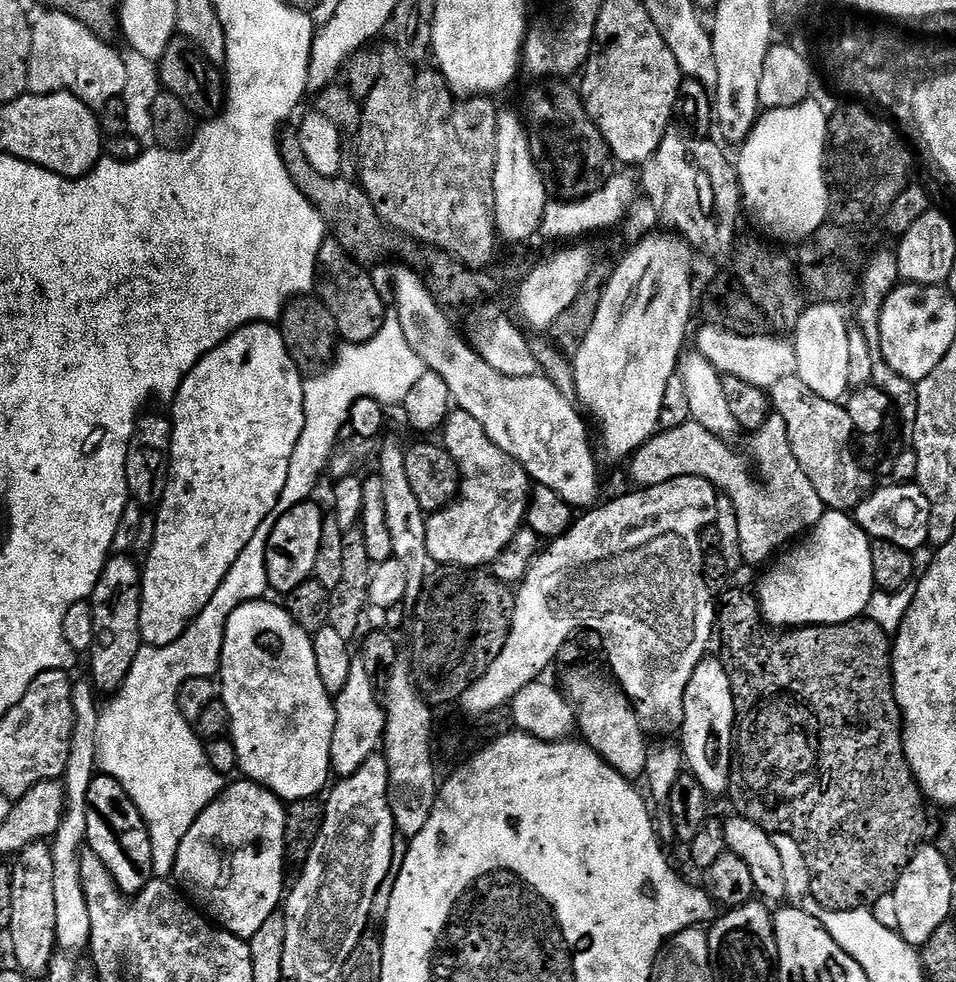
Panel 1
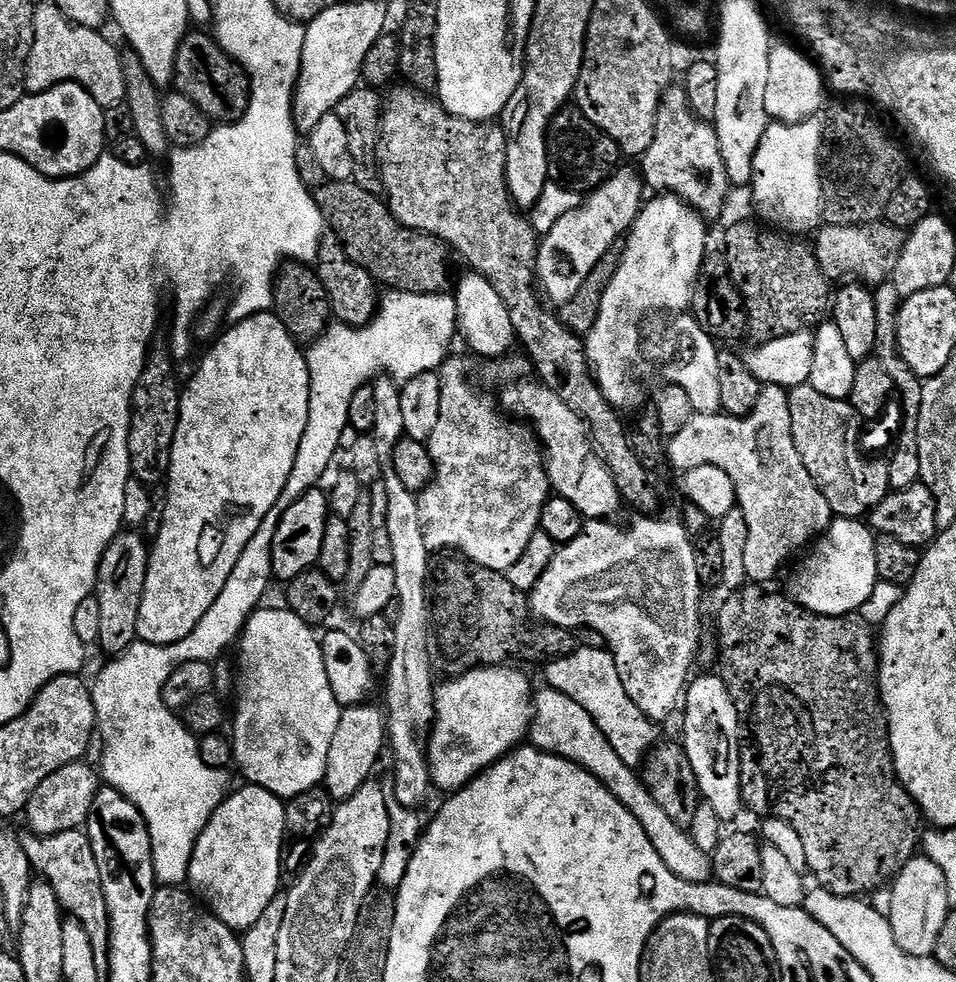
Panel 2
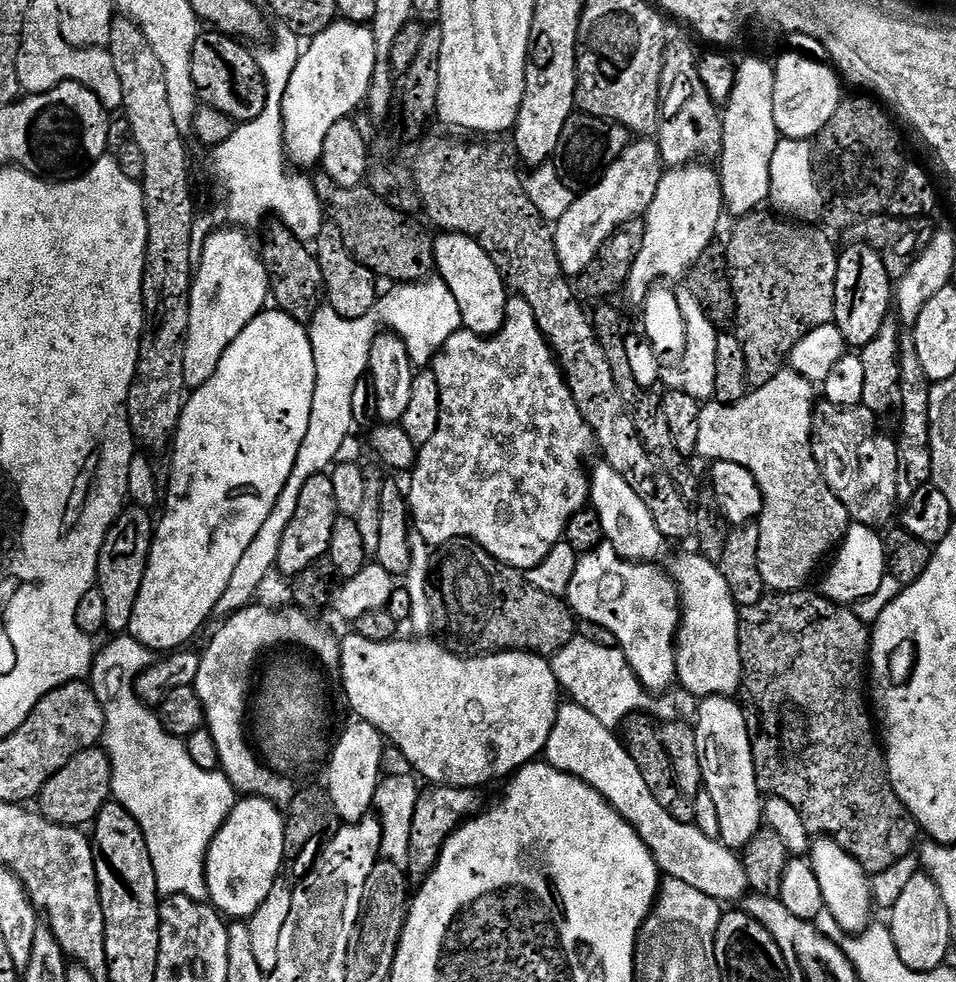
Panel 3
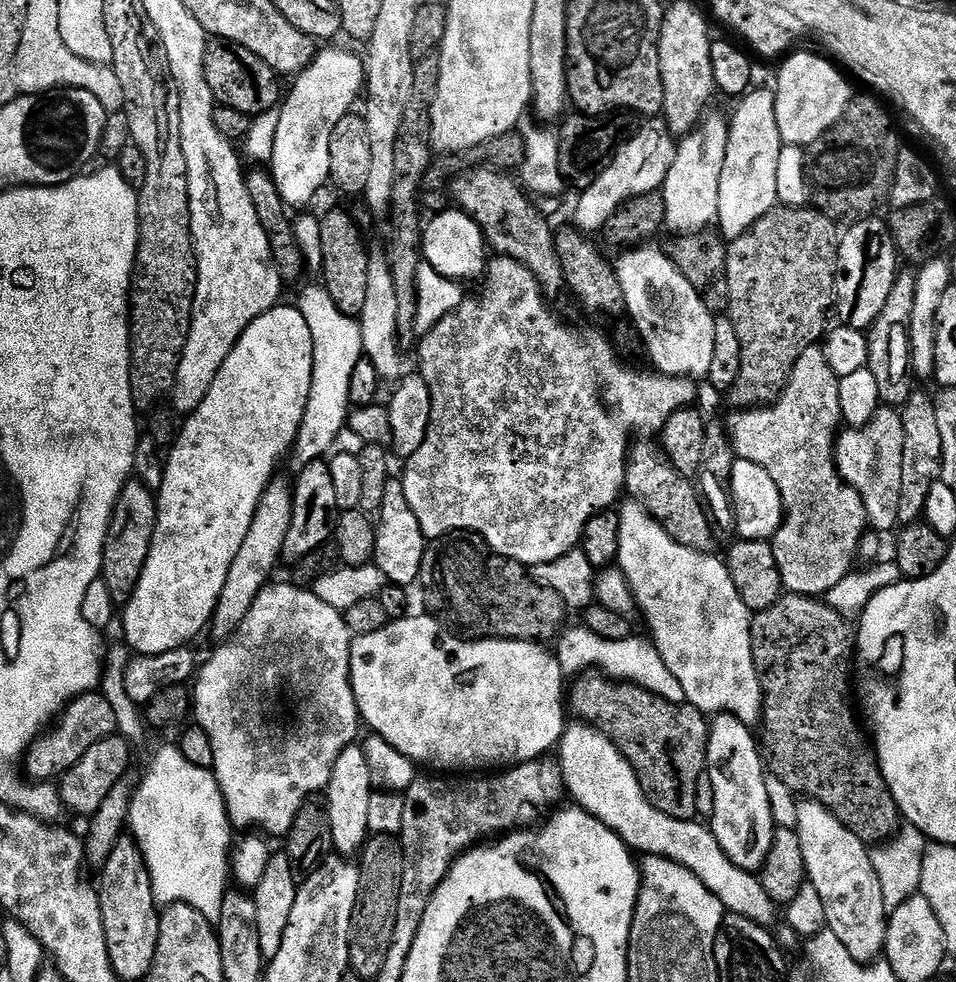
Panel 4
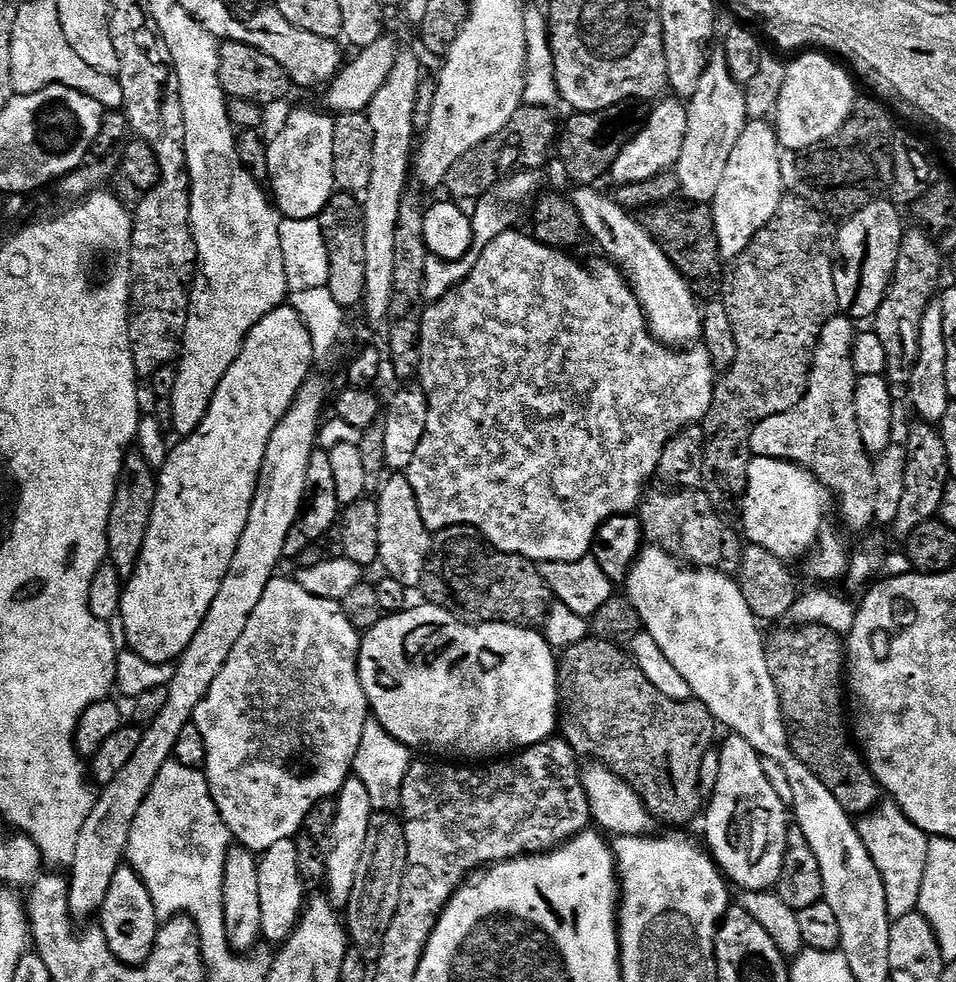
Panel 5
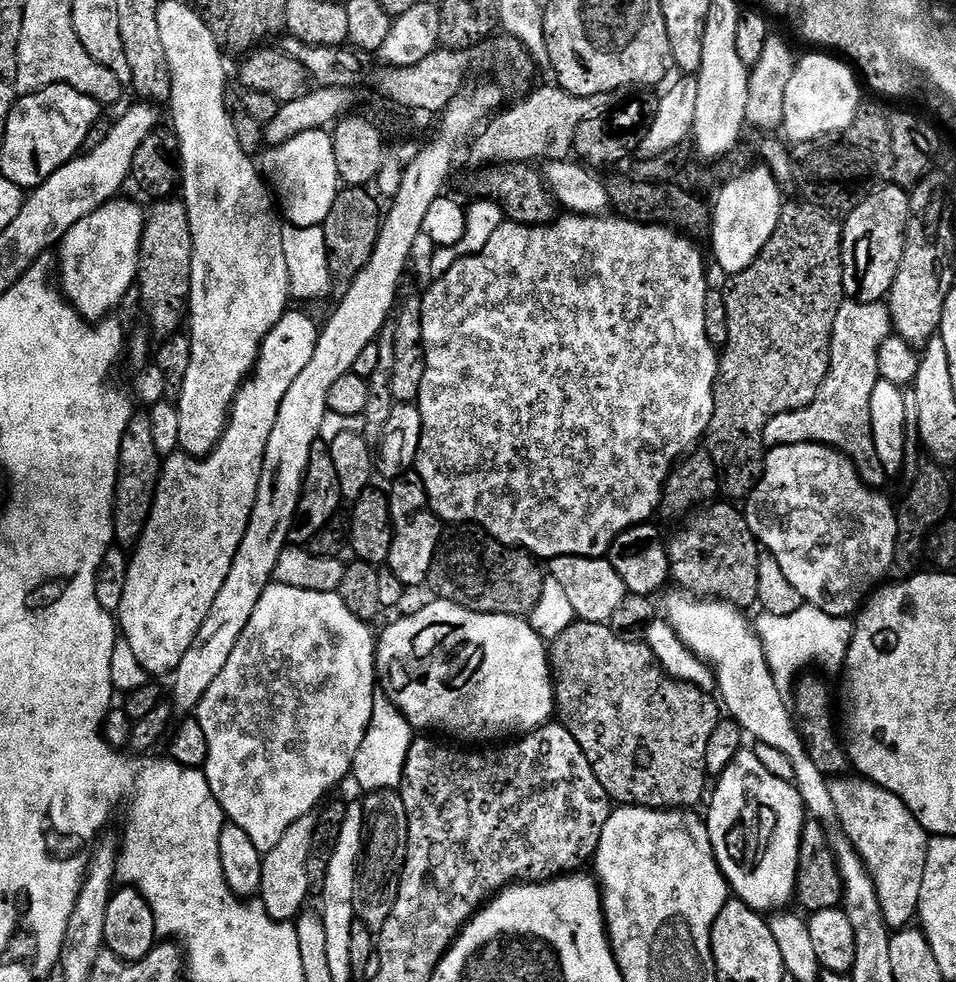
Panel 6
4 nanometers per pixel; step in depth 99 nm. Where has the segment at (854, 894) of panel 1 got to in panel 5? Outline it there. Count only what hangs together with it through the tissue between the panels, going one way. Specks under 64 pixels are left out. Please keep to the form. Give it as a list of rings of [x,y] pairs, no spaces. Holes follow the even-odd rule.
[[[802,624],[780,628],[766,640],[768,665],[778,690],[784,722],[792,741],[792,751],[817,778],[824,783],[826,790],[838,798],[838,802],[853,817],[859,818],[871,812],[882,800],[880,783],[874,778],[863,755],[850,735],[846,723],[846,644],[841,633],[830,630],[821,624]]]

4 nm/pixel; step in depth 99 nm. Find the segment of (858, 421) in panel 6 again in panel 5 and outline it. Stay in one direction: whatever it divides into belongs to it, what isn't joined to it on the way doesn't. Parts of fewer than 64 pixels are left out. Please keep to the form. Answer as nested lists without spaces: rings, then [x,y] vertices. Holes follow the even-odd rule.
[[[837,314],[830,317],[826,322],[826,326],[822,326],[822,334],[816,343],[816,349],[812,355],[812,373],[808,375],[808,389],[802,398],[802,402],[798,402],[798,406],[794,406],[790,410],[786,410],[782,414],[774,414],[774,418],[766,418],[754,430],[754,434],[750,438],[750,446],[752,447],[753,456],[765,456],[766,458],[778,458],[779,460],[789,460],[792,464],[798,464],[802,468],[807,468],[808,471],[813,472],[821,484],[828,487],[828,491],[832,493],[833,497],[838,501],[838,512],[840,508],[840,516],[844,519],[844,524],[848,528],[853,528],[854,531],[860,532],[863,528],[873,526],[876,519],[875,516],[875,498],[878,494],[878,483],[875,481],[875,463],[873,457],[866,451],[864,443],[862,442],[862,434],[858,428],[858,414],[856,413],[856,381],[858,379],[854,362],[852,361],[852,343],[856,340],[858,335],[858,328],[853,321],[849,320],[843,314]]]

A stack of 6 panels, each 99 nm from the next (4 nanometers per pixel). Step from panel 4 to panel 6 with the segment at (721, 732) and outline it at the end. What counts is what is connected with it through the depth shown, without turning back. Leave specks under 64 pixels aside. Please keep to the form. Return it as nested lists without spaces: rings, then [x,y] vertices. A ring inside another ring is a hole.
[[[741,750],[715,784],[716,789],[713,792],[711,789],[710,792],[712,805],[708,808],[706,823],[720,873],[728,881],[729,889],[734,893],[735,899],[758,913],[772,914],[787,909],[796,894],[800,843],[806,819],[800,791],[793,781],[774,778],[774,774],[770,774],[770,770],[758,762],[755,751],[752,750]]]

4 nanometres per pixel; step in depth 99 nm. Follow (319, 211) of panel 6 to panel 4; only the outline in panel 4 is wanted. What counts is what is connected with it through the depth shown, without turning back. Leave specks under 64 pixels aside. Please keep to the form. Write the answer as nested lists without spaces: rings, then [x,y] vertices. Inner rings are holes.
[[[324,46],[317,51],[310,66],[300,71],[300,75],[291,81],[292,89],[287,89],[278,111],[278,130],[274,138],[274,154],[270,161],[270,171],[274,182],[278,186],[278,194],[282,194],[285,204],[289,209],[296,210],[303,204],[308,204],[330,180],[330,134],[342,118],[346,118],[352,111],[352,103],[361,99],[366,88],[364,75],[364,62],[358,55],[347,52],[344,48],[332,48],[336,46]]]

